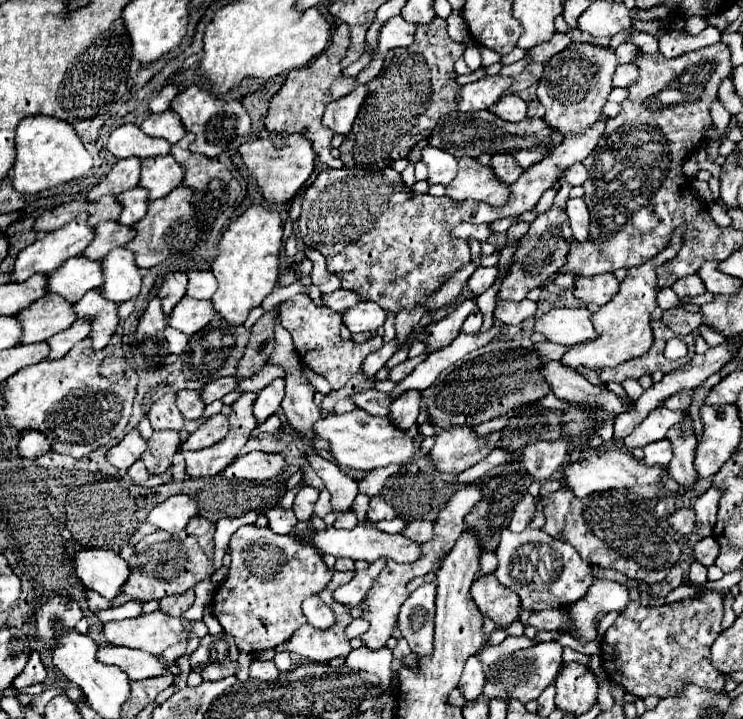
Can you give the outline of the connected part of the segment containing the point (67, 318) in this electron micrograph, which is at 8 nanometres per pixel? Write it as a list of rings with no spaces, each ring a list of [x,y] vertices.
[[[46,294],[38,302],[30,304],[30,308],[22,310],[18,318],[22,318],[24,326],[20,344],[34,344],[70,328],[76,320],[76,314],[74,306],[66,302],[66,298],[58,294]]]

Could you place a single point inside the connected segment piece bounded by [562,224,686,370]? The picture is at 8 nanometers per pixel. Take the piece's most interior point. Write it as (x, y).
(623, 325)

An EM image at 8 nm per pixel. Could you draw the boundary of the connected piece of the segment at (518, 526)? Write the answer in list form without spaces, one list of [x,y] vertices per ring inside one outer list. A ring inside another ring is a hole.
[[[526,494],[526,498],[522,498],[522,502],[518,502],[518,506],[514,508],[512,522],[510,522],[508,528],[512,532],[522,532],[528,526],[528,522],[532,520],[534,512],[536,512],[536,498],[530,496],[530,494]]]

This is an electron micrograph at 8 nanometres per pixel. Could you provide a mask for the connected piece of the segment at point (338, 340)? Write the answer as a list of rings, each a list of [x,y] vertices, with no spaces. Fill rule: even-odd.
[[[300,292],[296,300],[282,302],[280,322],[292,334],[294,346],[304,364],[308,364],[308,368],[314,370],[316,374],[322,374],[330,382],[332,390],[340,390],[360,370],[364,358],[382,346],[380,336],[372,336],[368,342],[362,344],[354,340],[344,340],[340,336],[340,322],[342,322],[340,314],[332,310],[320,310],[318,306],[314,306],[314,302],[306,292]]]

